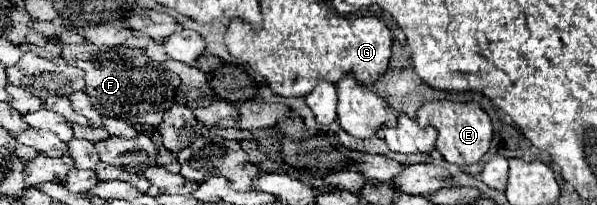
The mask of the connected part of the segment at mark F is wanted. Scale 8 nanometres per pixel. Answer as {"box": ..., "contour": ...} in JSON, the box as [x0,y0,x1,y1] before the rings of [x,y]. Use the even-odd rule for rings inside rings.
{"box":[60,43,180,127],"contour":[[[92,43],[82,45],[62,45],[60,57],[84,71],[86,89],[84,93],[90,97],[94,109],[102,117],[124,119],[132,125],[152,125],[156,127],[168,109],[174,103],[176,89],[180,87],[180,79],[172,71],[168,71],[162,63],[148,59],[140,49],[130,47],[96,47]]]}

